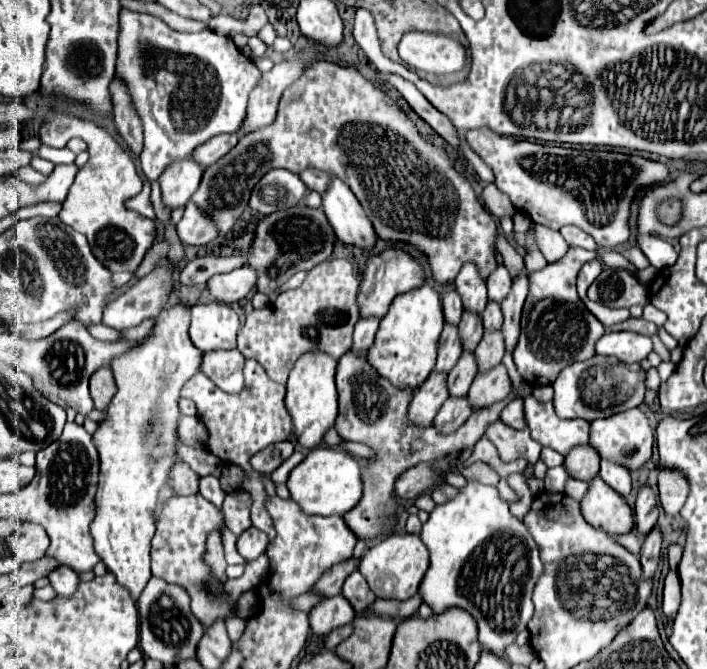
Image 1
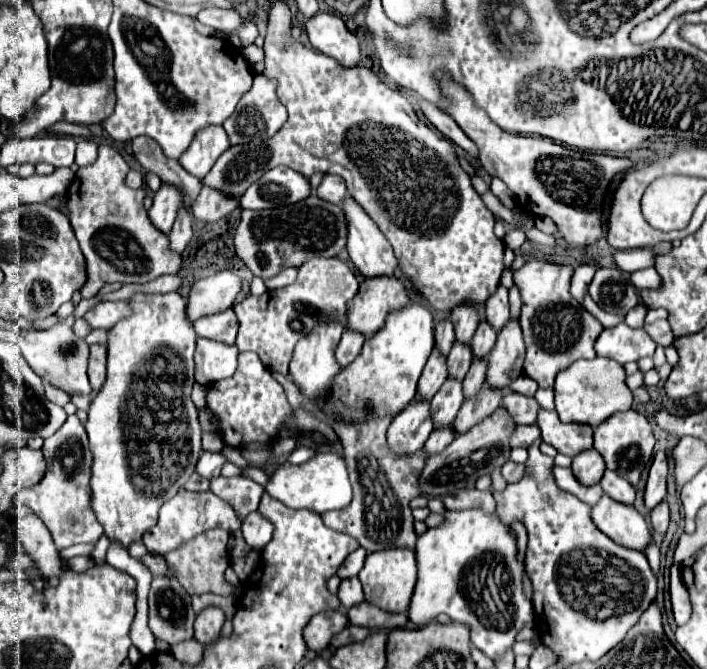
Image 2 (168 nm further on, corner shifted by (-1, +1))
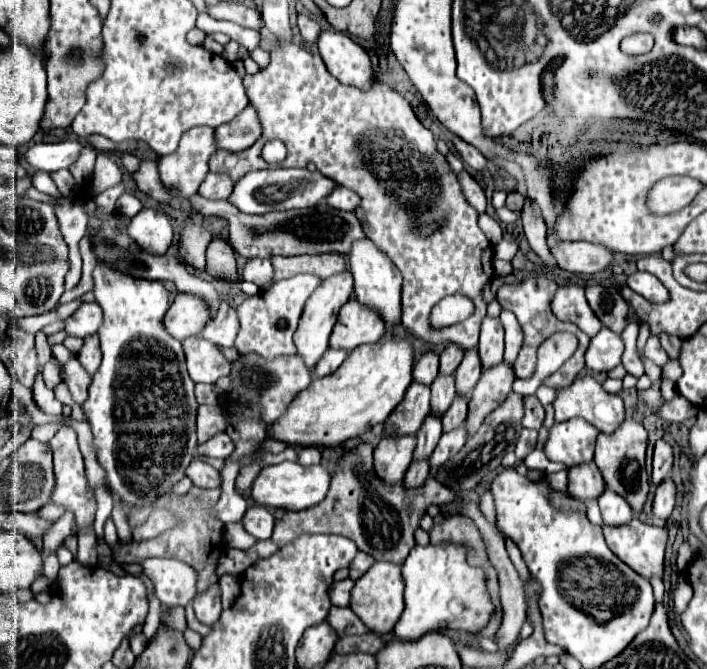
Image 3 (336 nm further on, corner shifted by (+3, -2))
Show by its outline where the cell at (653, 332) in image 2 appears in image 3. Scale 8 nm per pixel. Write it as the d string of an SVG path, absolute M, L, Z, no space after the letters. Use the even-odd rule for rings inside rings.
M659 334L659 340L661 340L661 346L665 348L665 352L669 354L669 358L677 360L679 358L679 352L681 352L683 340L677 338L677 336L671 336L671 334Z

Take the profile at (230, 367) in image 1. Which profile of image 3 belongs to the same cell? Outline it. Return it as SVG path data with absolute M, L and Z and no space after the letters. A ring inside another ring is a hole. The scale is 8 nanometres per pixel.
M191 336L183 340L183 352L187 358L187 370L193 382L213 384L221 376L229 376L231 364L223 358L219 348L205 342L201 336Z

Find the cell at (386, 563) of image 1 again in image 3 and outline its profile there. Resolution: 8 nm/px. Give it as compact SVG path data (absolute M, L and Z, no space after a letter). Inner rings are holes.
M375 562L353 586L349 608L375 634L389 634L403 614L403 580L401 566L391 562Z

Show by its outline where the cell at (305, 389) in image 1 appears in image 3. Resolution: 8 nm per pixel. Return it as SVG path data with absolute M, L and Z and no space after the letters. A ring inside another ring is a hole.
M345 270L337 276L325 278L321 282L321 286L313 292L313 296L305 302L305 310L303 310L303 316L299 320L299 328L295 332L295 346L297 346L297 354L301 354L301 358L305 360L309 370L313 370L317 360L329 348L329 336L331 336L333 324L337 320L337 312L351 298L351 292L353 292L353 276L349 270Z

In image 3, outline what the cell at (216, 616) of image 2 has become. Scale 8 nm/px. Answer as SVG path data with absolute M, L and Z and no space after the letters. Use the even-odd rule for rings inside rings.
M213 584L209 586L205 592L197 594L193 598L193 610L195 610L195 616L199 618L199 622L211 626L219 620L221 616L221 592L219 592L219 586Z

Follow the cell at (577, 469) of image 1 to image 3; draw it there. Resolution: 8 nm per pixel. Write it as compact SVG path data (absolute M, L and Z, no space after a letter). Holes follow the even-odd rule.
M595 462L569 468L567 492L571 498L577 498L581 502L597 500L601 496L601 490L605 490L605 482Z

